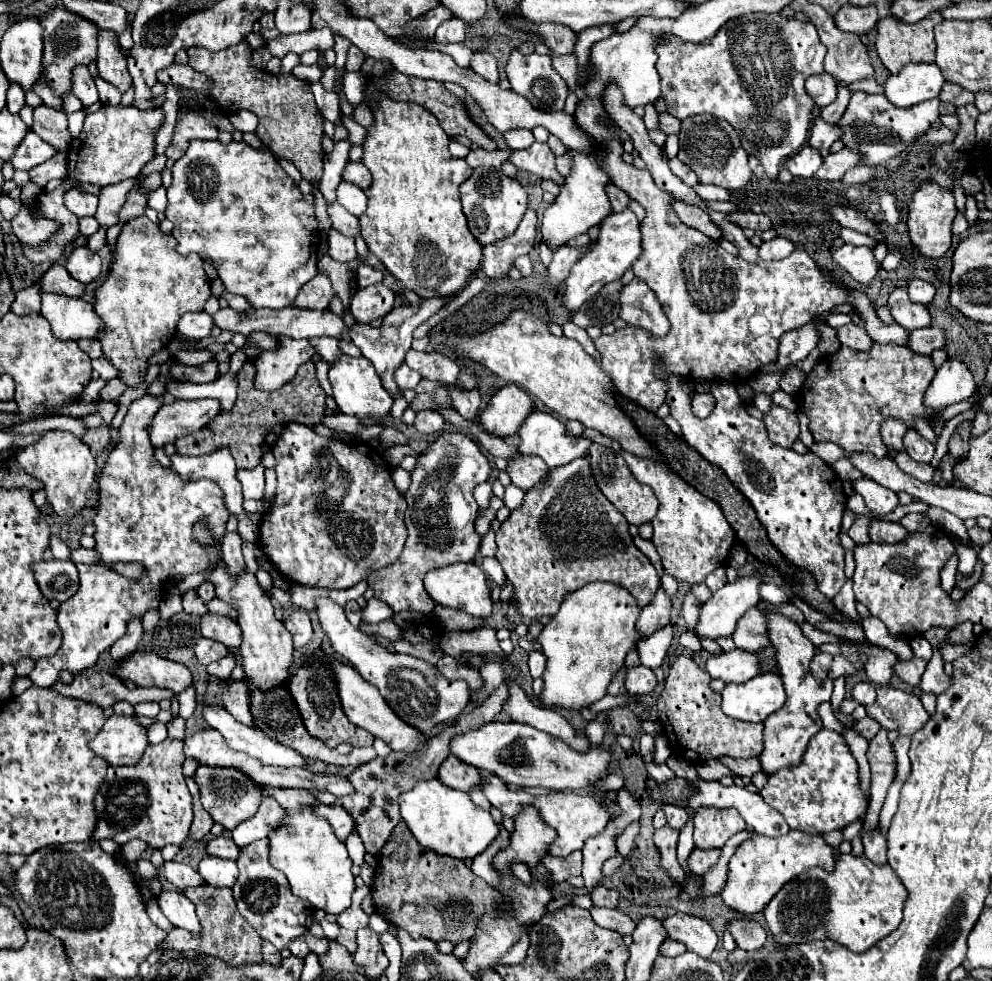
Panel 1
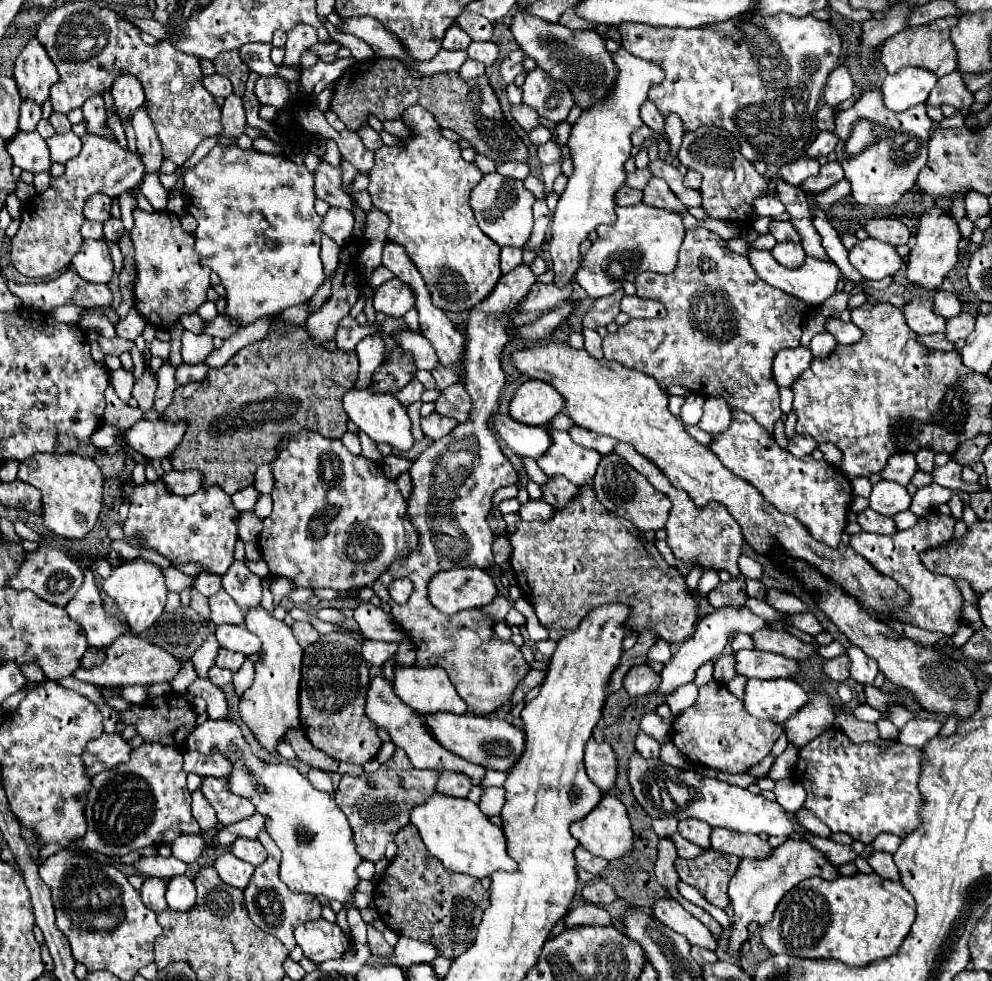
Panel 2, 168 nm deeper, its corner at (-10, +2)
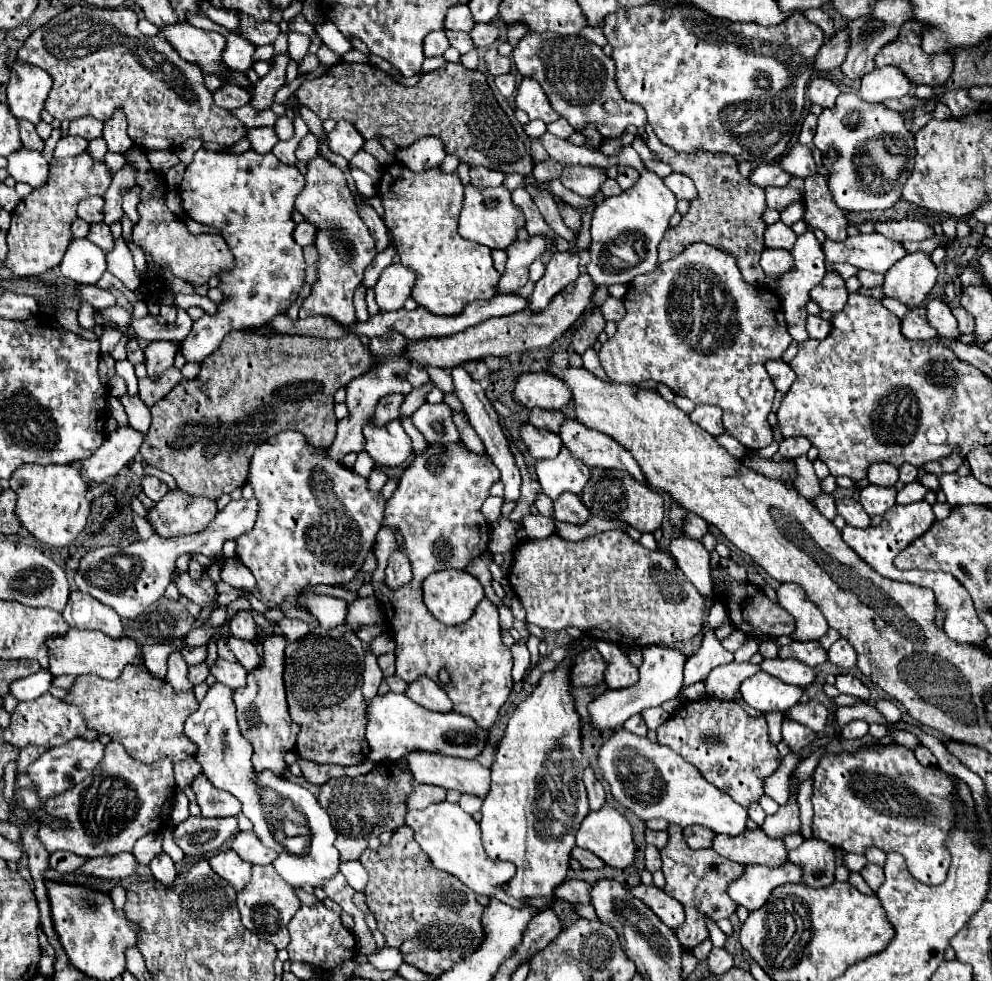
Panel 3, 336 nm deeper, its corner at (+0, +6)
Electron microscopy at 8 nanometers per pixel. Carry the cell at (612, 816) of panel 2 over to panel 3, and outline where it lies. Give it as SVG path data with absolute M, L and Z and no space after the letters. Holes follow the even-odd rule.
M612 805L590 811L576 833L576 845L592 851L610 867L630 867L634 863L634 841L628 819Z

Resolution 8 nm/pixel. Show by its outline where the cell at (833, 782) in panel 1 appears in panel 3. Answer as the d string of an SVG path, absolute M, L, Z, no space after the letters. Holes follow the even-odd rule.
M902 745L868 747L854 755L826 755L814 771L814 837L830 843L832 847L840 847L846 853L864 855L868 847L878 847L886 853L900 853L906 859L906 867L914 879L928 885L938 885L944 883L952 861L946 839L956 821L954 807L950 803L954 793L958 793L956 777L944 773L938 765L928 765L924 769L914 757L914 751ZM862 791L872 791L872 805L866 803Z

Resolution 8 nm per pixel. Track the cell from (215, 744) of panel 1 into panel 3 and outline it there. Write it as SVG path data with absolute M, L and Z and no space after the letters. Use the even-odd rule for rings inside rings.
M194 757L174 763L174 777L176 777L176 785L178 785L180 789L188 787L198 773L200 773L200 767L198 767L198 763L196 763Z

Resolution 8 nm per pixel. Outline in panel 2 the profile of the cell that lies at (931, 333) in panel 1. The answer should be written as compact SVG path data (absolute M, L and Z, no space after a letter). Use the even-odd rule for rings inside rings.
M958 315L958 317L948 319L946 321L946 331L944 331L946 339L950 343L956 343L958 339L966 339L974 329L974 321L976 319L972 315Z

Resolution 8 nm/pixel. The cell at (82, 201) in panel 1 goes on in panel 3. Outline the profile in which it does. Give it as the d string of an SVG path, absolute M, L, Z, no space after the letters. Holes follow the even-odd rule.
M88 197L78 205L78 217L88 223L100 223L104 219L104 199L102 197Z

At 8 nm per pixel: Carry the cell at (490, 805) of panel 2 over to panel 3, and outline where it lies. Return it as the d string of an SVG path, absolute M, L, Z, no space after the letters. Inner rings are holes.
M462 795L460 797L460 801L458 801L458 805L466 811L466 813L476 813L476 811L480 811L480 807L482 807L482 801L480 799L474 799L472 795Z

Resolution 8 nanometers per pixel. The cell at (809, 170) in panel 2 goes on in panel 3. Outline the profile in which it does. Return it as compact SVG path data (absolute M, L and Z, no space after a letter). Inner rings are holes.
M772 163L772 165L758 165L752 175L750 175L750 181L758 187L784 187L788 181L790 181L790 175L786 175L778 163Z

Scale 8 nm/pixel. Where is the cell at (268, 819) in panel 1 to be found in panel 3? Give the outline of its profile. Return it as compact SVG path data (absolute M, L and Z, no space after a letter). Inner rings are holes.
M188 817L186 821L182 821L180 825L174 827L174 841L176 845L192 857L202 857L206 853L214 853L218 851L234 833L238 831L238 823L236 817Z

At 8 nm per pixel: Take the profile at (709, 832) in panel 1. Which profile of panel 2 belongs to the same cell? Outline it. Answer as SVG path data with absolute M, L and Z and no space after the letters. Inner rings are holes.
M712 829L710 847L720 853L730 853L736 857L764 857L772 847L764 839L752 833L736 833L728 829Z

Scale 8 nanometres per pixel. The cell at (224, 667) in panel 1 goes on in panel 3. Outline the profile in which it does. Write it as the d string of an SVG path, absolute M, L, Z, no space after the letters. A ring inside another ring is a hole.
M202 663L202 665L192 665L188 667L188 679L192 685L198 685L198 683L204 683L206 677L208 677L208 665Z

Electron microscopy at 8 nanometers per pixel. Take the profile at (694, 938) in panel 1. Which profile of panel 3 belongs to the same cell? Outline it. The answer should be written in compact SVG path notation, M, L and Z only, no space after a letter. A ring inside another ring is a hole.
M636 885L632 887L632 895L640 901L644 901L662 923L666 923L668 927L678 927L678 923L682 923L684 919L684 907L670 895L666 895L662 889L654 887L654 885Z

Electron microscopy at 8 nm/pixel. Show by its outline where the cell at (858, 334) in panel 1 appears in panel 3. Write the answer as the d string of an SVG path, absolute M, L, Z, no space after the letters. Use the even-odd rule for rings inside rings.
M810 315L808 323L806 323L806 331L808 331L810 339L824 339L830 333L830 321L820 319L818 315Z

